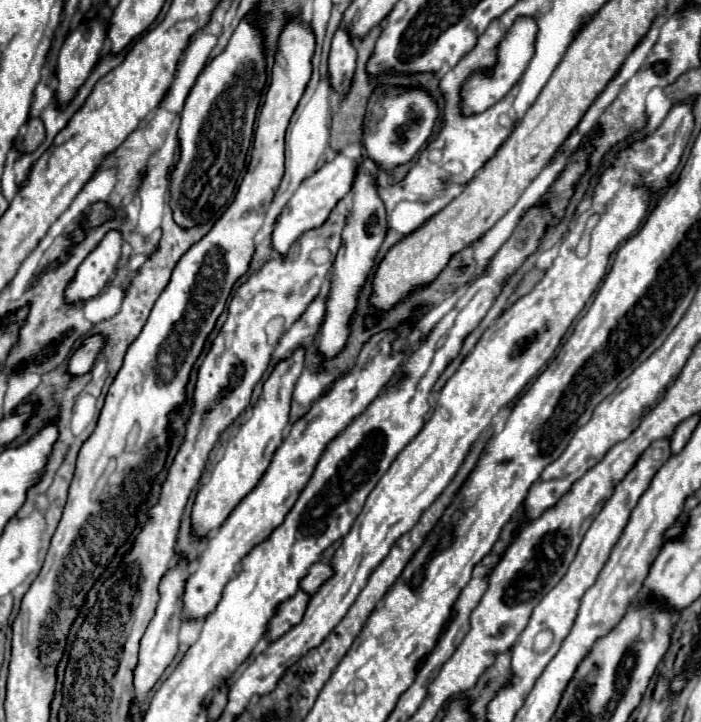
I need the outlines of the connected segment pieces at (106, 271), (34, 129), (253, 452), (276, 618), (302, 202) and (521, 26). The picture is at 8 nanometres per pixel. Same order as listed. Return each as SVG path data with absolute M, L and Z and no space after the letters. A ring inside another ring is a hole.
M109 230L99 246L81 262L75 278L65 288L65 304L81 304L99 296L121 264L123 236L119 230Z
M29 120L27 122L27 134L21 138L21 142L17 144L17 150L23 154L31 154L37 150L37 146L43 142L45 138L45 126L41 120ZM25 142L25 144L23 144Z
M299 348L289 360L283 360L275 366L273 374L263 384L263 394L259 398L259 404L253 408L253 416L245 420L237 436L227 442L223 458L215 464L209 482L199 488L191 510L191 532L197 538L205 538L211 530L221 528L221 524L229 518L235 506L257 486L257 482L263 478L265 470L269 468L271 458L277 452L277 446L281 446L285 438L285 430L289 424L291 392L293 392L293 384L297 382L303 370L303 356L305 350Z
M297 590L295 596L281 602L267 624L267 638L273 642L281 638L285 632L289 632L293 626L297 626L305 614L307 602L309 602L309 594L305 594L303 590Z
M339 154L335 160L325 162L313 176L309 176L309 178L305 178L301 182L301 186L295 190L295 194L285 204L283 212L279 214L279 218L275 222L273 236L271 236L271 248L273 248L275 254L285 258L289 248L293 246L293 242L303 232L307 232L309 228L319 228L327 220L327 216L335 208L335 204L351 190L355 170L357 170L357 160L351 160L351 158L343 156L343 154Z
M517 18L513 28L505 34L503 42L499 44L499 60L497 66L491 70L491 74L473 74L469 82L463 88L463 114L471 112L483 112L495 102L499 102L513 84L521 78L525 72L525 66L529 66L529 60L535 54L535 36L537 36L537 22L533 18Z

